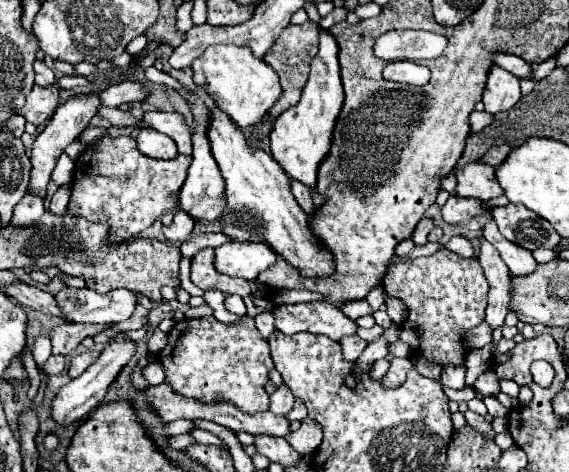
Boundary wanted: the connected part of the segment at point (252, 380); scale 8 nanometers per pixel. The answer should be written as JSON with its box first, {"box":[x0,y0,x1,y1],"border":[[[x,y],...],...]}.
{"box":[158,315,274,413],"border":[[[244,315],[238,323],[220,323],[216,317],[200,317],[200,319],[182,319],[168,333],[168,345],[160,351],[158,361],[166,369],[166,383],[170,383],[180,395],[198,399],[202,403],[212,401],[232,401],[238,409],[246,413],[258,413],[268,409],[268,393],[264,391],[264,383],[268,381],[268,371],[274,369],[270,359],[268,341],[258,333],[254,319]]]}

